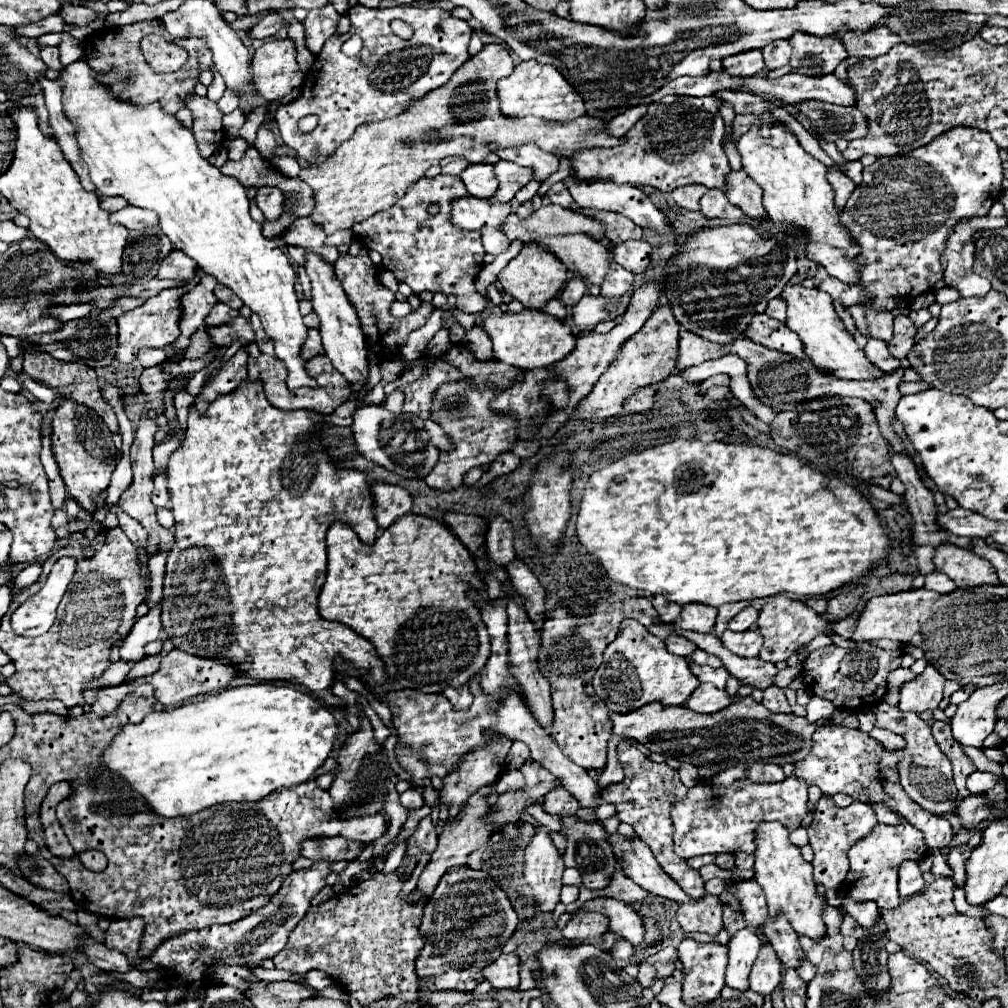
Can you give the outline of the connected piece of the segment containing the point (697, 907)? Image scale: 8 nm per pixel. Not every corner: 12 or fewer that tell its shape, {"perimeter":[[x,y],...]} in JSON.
{"perimeter":[[704,896],[680,904],[684,932],[716,936],[722,928],[722,902]]}

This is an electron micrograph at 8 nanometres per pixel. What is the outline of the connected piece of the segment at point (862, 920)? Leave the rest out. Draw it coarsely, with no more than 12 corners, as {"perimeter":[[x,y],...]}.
{"perimeter":[[846,898],[850,914],[866,930],[882,922],[876,902]]}

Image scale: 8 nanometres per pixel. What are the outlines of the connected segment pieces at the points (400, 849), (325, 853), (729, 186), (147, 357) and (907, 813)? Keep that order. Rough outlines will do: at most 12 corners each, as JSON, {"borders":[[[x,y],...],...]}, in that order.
{"borders":[[[406,842],[390,852],[384,872],[392,872],[402,864]],[[310,838],[310,860],[354,860],[364,844],[346,838]],[[744,170],[726,178],[726,196],[750,218],[766,218],[762,190]],[[144,348],[136,358],[144,368],[164,362],[164,348]],[[824,726],[796,778],[824,796],[886,804],[948,846],[950,822],[916,806],[900,786],[904,750],[866,732]]]}

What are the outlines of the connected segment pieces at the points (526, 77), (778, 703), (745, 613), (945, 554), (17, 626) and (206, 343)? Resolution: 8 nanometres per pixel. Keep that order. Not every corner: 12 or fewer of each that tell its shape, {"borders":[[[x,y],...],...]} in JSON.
{"borders":[[[520,62],[498,82],[508,118],[570,122],[584,102],[554,66]],[[768,686],[762,704],[772,712],[792,712],[782,688]],[[746,608],[730,620],[728,630],[748,630],[758,610]],[[936,546],[934,566],[958,588],[998,584],[990,562],[966,548]],[[60,558],[38,594],[12,614],[12,630],[40,636],[56,620],[76,572]],[[204,328],[192,334],[184,358],[198,360],[212,348]]]}

